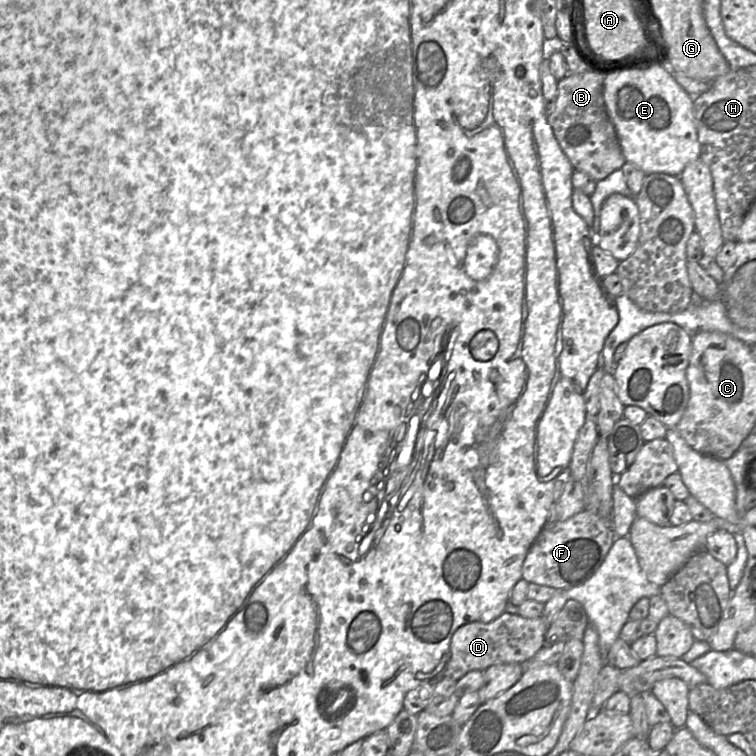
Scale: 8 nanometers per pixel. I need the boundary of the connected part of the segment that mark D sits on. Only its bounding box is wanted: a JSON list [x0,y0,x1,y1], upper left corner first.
[438,612,547,680]

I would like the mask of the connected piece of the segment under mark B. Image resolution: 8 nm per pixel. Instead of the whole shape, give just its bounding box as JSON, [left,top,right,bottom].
[547,70,626,181]

